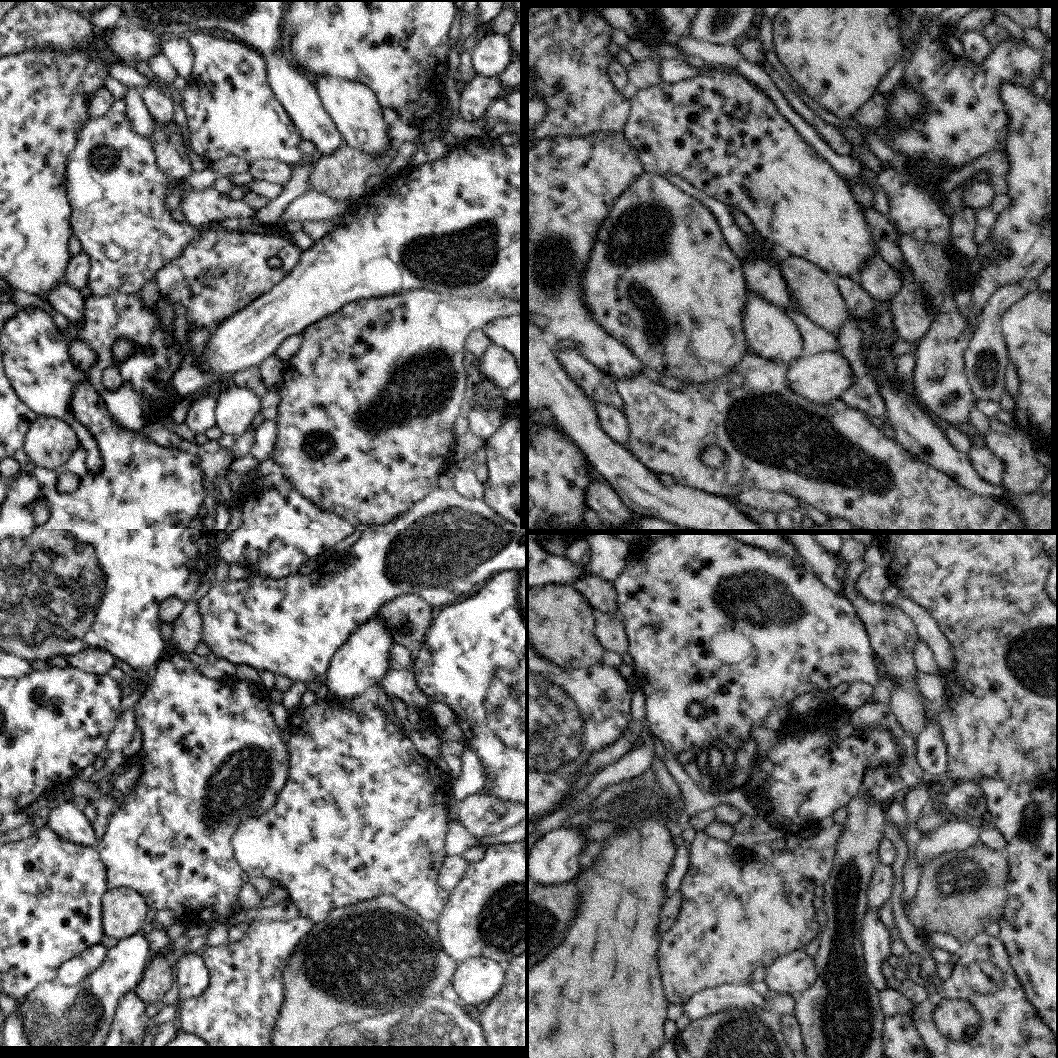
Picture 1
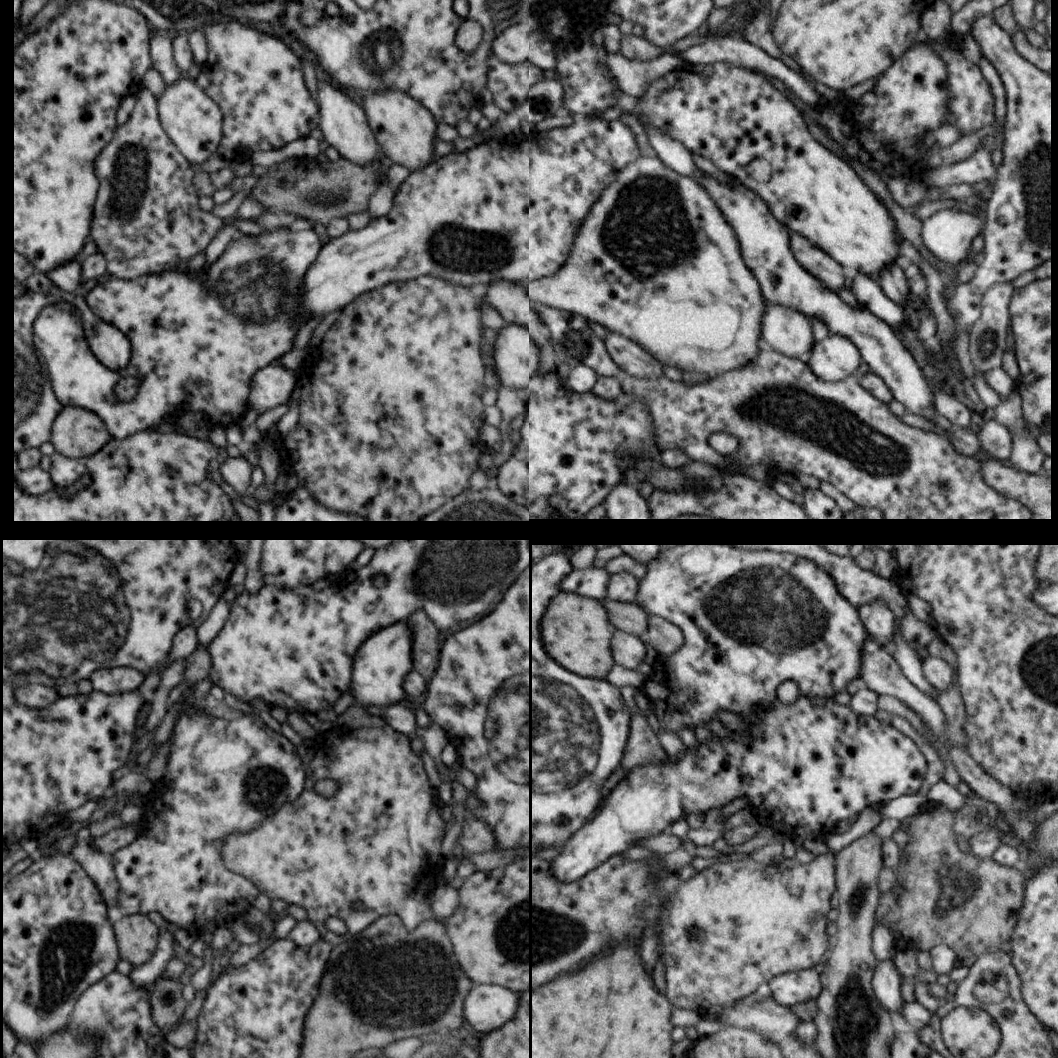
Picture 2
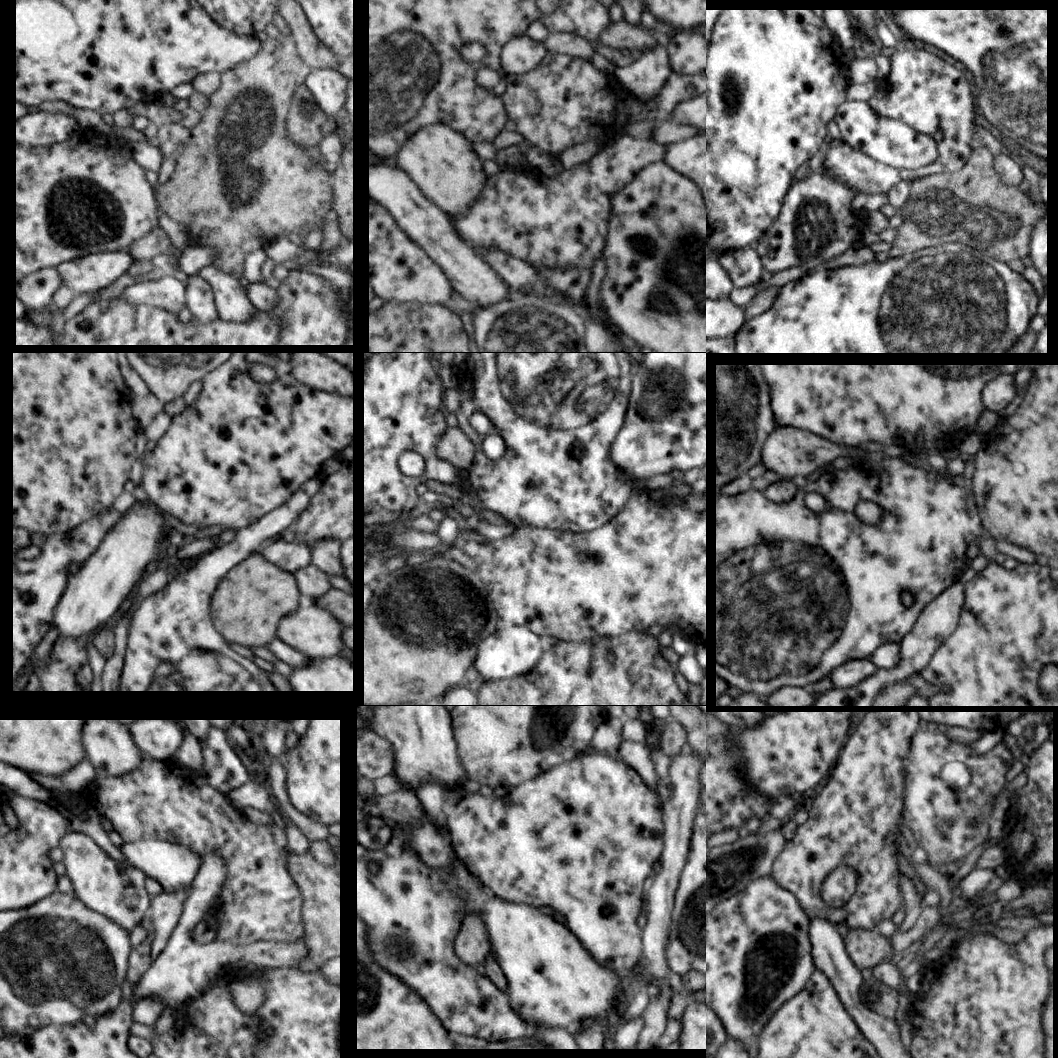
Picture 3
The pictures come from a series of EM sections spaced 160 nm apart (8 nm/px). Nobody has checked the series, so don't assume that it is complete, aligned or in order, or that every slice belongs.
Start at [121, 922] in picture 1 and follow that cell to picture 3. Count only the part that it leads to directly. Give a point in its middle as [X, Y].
[867, 949]

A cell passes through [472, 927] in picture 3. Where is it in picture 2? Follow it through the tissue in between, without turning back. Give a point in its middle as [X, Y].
[812, 259]

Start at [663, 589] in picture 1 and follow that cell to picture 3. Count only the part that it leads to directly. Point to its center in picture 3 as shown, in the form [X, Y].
[52, 964]

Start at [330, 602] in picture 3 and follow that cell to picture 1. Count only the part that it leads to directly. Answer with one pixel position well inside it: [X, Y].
[600, 596]

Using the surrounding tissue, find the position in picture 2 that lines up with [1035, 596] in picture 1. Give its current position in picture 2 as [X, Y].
[1040, 605]

